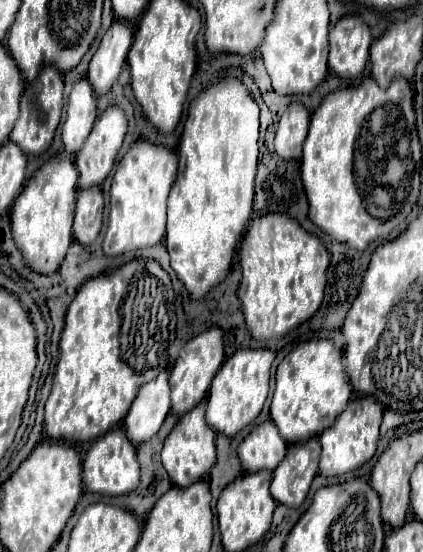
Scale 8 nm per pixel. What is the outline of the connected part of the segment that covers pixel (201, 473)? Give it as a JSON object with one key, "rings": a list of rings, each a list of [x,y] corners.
{"rings":[[[198,404],[188,412],[188,416],[182,416],[176,424],[176,428],[170,432],[168,440],[162,448],[162,464],[172,480],[174,486],[186,488],[198,480],[206,480],[212,466],[216,464],[216,448],[214,448],[214,430],[206,424],[206,404]]]}

